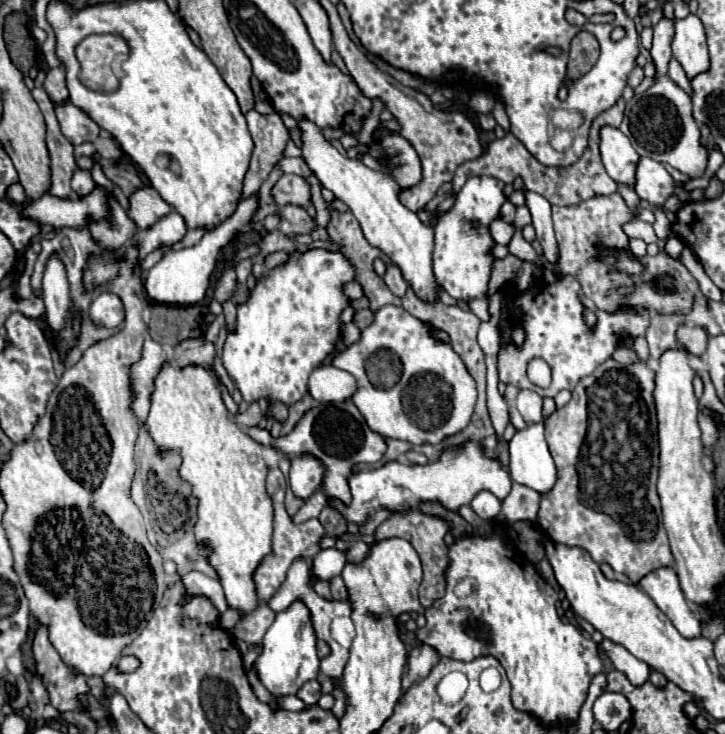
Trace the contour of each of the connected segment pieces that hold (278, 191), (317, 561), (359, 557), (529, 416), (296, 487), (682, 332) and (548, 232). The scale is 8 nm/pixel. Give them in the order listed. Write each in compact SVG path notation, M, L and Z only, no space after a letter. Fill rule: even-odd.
M281 175L279 181L271 189L271 195L273 195L277 205L293 203L293 205L305 207L309 203L309 199L311 199L309 185L299 175Z
M321 549L317 553L317 557L313 559L313 575L317 575L319 579L333 579L335 575L341 575L343 567L345 567L345 553L337 551L337 549Z
M359 539L359 541L349 549L349 553L347 553L347 561L349 561L349 563L361 563L367 555L369 555L369 547L365 545L363 539Z
M519 393L519 397L517 397L517 409L527 423L543 421L541 405L543 405L543 397L537 393Z
M303 453L291 459L289 485L297 497L307 499L323 481L325 465L311 453Z
M683 325L677 331L677 339L679 339L679 345L685 345L685 349L689 349L691 355L703 357L707 351L707 333L703 327Z
M523 189L523 193L525 193L525 205L533 217L537 241L541 243L545 257L549 257L549 261L557 261L557 241L555 241L553 223L551 223L551 203L535 191Z

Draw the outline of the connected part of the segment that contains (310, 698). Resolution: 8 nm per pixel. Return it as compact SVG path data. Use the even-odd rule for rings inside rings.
M307 681L299 691L297 691L297 697L303 699L305 703L309 705L315 705L321 697L321 685L317 681Z

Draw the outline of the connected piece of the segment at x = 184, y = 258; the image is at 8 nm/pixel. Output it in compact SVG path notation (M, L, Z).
M253 195L253 197L245 199L245 201L241 201L231 217L227 217L215 229L205 233L203 239L197 245L185 247L185 249L169 249L161 257L161 261L147 271L147 277L145 277L145 291L147 291L147 295L153 301L165 303L165 305L195 305L195 303L199 303L205 297L205 291L209 287L209 279L211 279L211 273L215 269L219 251L239 231L247 231L249 229L249 223L251 223L251 217L253 217L255 209L257 209L257 203L255 203L255 195Z

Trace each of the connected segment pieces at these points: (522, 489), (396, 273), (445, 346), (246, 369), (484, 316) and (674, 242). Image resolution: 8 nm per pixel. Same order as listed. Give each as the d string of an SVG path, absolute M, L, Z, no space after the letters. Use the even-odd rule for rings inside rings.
M513 483L513 491L501 501L501 513L509 523L525 521L533 529L541 529L541 523L537 519L537 515L539 515L539 493L525 487L525 485Z
M389 265L389 267L387 267L385 283L387 283L387 287L389 287L397 297L405 297L407 289L409 289L407 281L401 277L401 271L399 271L395 265Z
M385 305L375 311L375 321L363 329L361 339L355 345L347 347L343 353L337 353L333 365L355 375L359 389L353 395L353 403L365 417L369 429L383 437L403 439L413 445L435 445L445 437L465 429L477 401L475 379L469 375L463 359L453 351L449 343L435 339L427 323L397 305Z
M325 247L293 251L283 265L263 271L263 277L257 279L255 289L249 291L247 301L237 305L237 327L227 333L221 355L233 385L241 391L247 405L267 399L271 405L283 401L289 407L307 395L309 373L335 351L337 341L341 339L339 317L341 311L349 307L349 297L345 295L343 287L355 281L355 277L357 269L345 257L343 249L331 251Z
M469 299L467 305L469 305L469 309L471 309L481 321L487 321L487 319L489 319L489 311L487 311L487 301L485 301L485 299Z
M668 237L666 240L666 244L664 247L664 252L671 257L671 259L675 259L675 261L679 261L679 257L681 257L681 253L683 253L683 249L685 249L685 245L677 239Z

